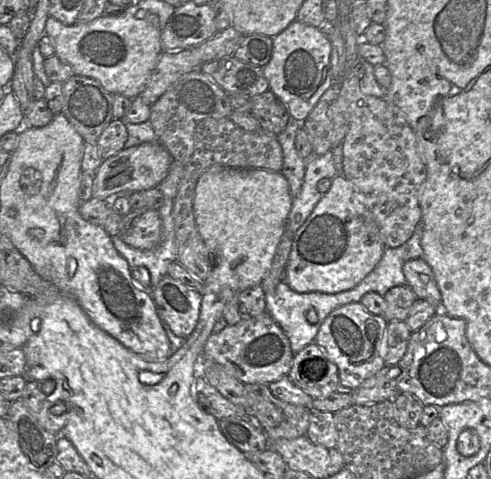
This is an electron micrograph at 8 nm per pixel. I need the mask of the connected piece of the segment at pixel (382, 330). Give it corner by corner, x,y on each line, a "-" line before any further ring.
351,302
334,309
324,320
315,343
338,368
340,384
355,389
385,366
383,345
388,321
368,312
361,302

